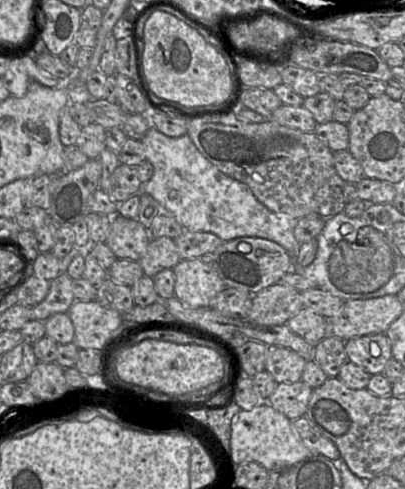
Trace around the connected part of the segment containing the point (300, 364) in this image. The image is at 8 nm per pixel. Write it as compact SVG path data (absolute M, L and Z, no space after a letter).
M268 346L265 370L277 383L294 383L301 380L306 359L295 351L279 346Z

